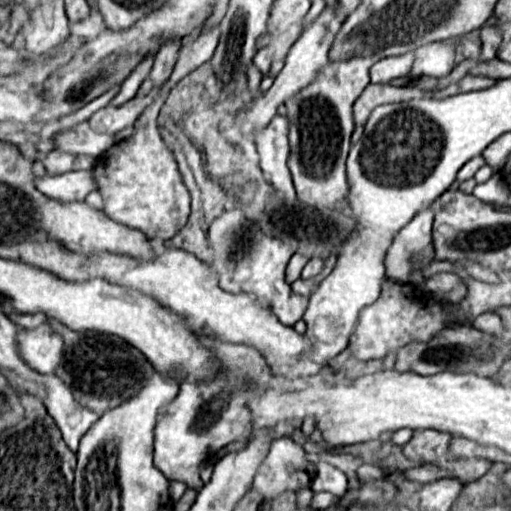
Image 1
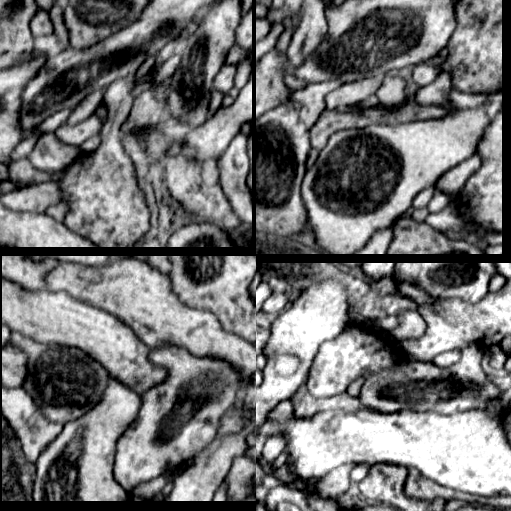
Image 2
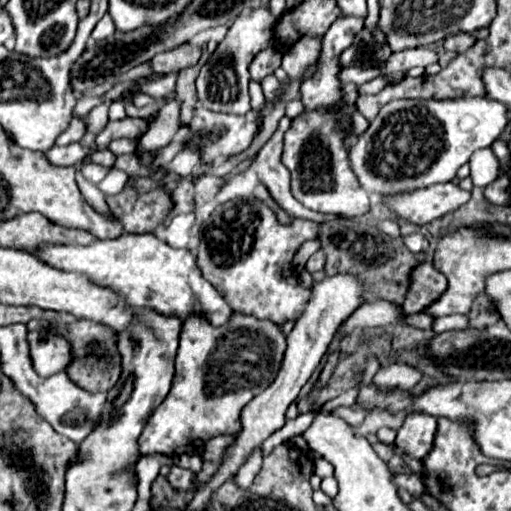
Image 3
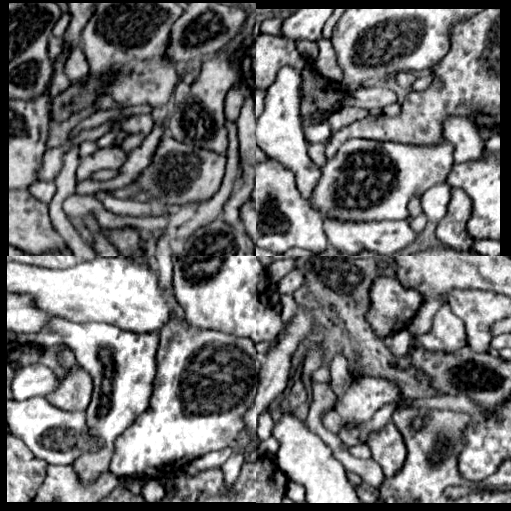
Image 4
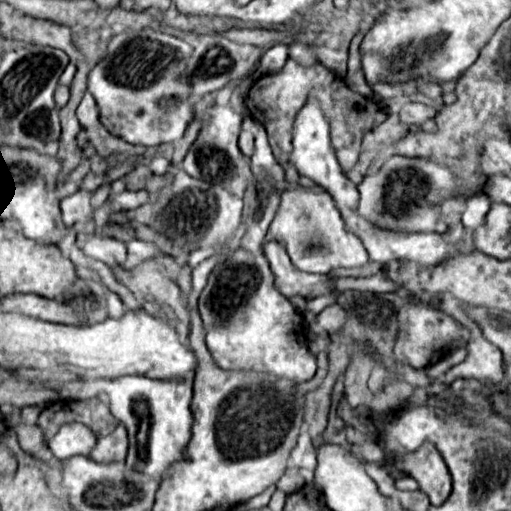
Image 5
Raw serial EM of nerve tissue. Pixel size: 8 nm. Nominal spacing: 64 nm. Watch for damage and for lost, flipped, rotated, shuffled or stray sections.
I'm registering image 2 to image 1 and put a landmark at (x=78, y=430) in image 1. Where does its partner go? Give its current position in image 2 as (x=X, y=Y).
(x=39, y=442)

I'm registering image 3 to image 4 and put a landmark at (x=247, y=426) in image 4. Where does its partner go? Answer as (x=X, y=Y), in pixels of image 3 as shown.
(x=273, y=404)

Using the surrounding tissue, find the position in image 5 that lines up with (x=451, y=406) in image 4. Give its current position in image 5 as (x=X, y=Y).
(x=494, y=433)

